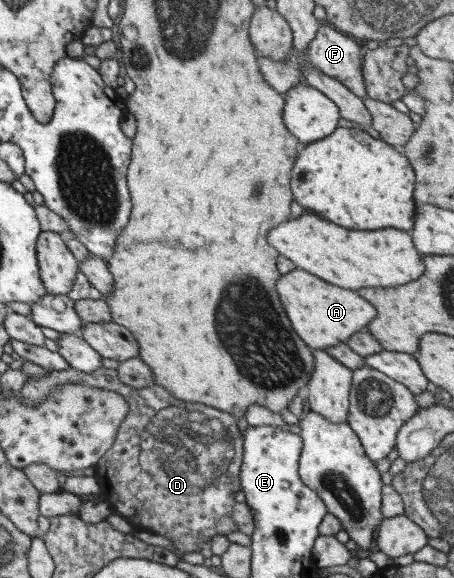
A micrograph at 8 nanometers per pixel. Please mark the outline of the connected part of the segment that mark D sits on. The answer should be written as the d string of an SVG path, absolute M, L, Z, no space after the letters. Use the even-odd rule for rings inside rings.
M104 367L90 373L71 368L64 371L50 370L43 377L26 380L19 390L18 398L28 406L36 406L46 396L50 396L52 386L68 382L110 390L122 396L128 404L128 413L122 419L119 429L116 429L115 442L94 465L93 476L98 481L98 493L114 514L120 515L134 527L144 527L148 532L168 539L174 547L173 554L178 558L182 553L200 551L200 545L209 543L214 535L226 535L237 530L232 520L232 505L239 498L232 493L239 495L238 473L242 463L243 437L232 415L194 401L177 400L160 385L152 384L142 388L124 385L114 369Z

